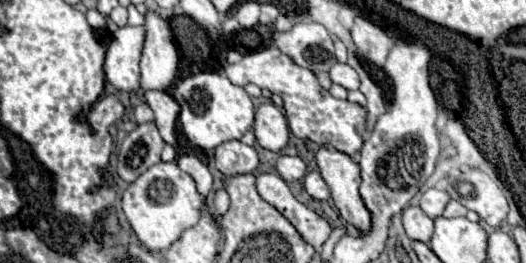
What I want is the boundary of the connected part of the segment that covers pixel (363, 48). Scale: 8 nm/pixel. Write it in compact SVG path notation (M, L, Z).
M358 17L354 21L354 27L352 27L352 39L358 47L358 53L362 57L366 57L368 61L372 61L374 65L382 67L384 61L386 61L386 55L390 53L394 41L392 37L382 31L380 27L376 27L374 23Z

